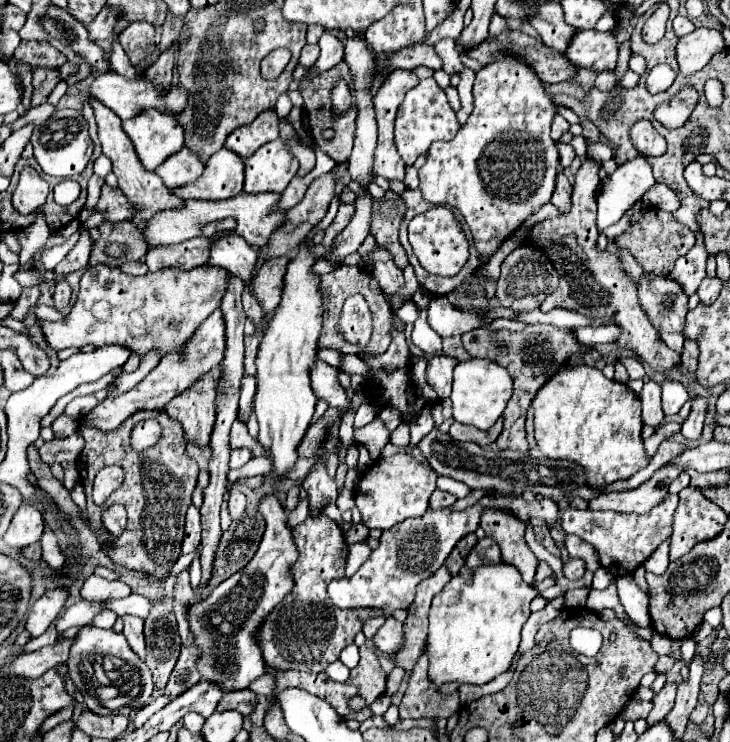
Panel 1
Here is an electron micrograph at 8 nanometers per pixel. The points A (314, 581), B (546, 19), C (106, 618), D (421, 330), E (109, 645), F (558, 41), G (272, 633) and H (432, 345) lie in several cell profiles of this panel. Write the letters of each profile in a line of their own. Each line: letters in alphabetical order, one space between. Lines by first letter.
A G
B F
C
D H
E

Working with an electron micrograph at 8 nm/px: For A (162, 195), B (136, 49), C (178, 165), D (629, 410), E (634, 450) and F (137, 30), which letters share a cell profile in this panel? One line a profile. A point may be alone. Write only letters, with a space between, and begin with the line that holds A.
A
B F
C
D E

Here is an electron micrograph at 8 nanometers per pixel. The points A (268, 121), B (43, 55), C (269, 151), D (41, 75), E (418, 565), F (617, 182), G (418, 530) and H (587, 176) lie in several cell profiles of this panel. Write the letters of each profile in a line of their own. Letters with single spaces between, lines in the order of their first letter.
A
B
C
D
E G
F
H

